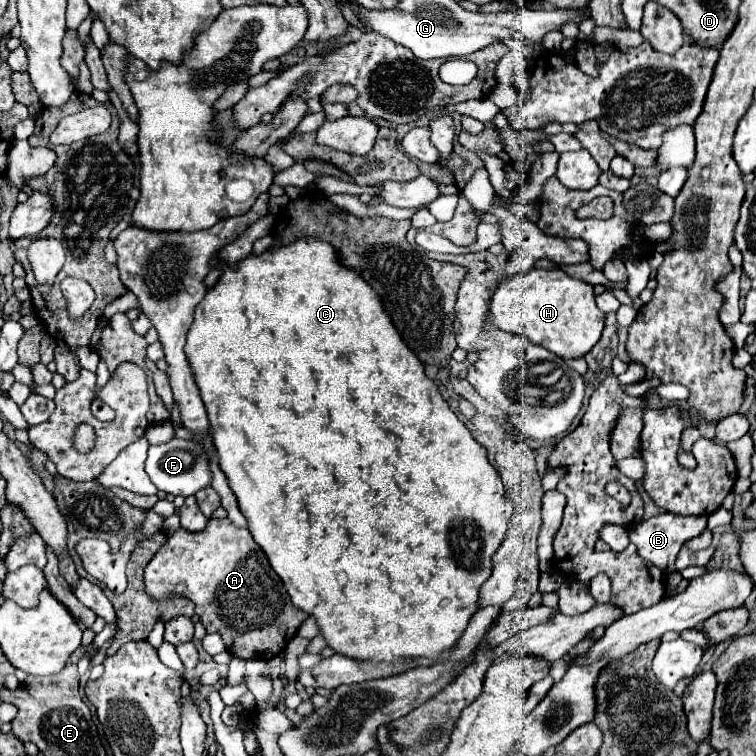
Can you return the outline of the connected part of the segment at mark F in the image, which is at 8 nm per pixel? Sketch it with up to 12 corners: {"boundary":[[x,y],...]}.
{"boundary":[[197,441],[149,447],[145,471],[157,489],[195,495],[213,481]]}

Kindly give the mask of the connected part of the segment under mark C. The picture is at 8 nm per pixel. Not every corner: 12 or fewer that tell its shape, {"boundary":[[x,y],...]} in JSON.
{"boundary":[[249,255],[185,353],[349,659],[439,659],[511,499],[377,293]]}

